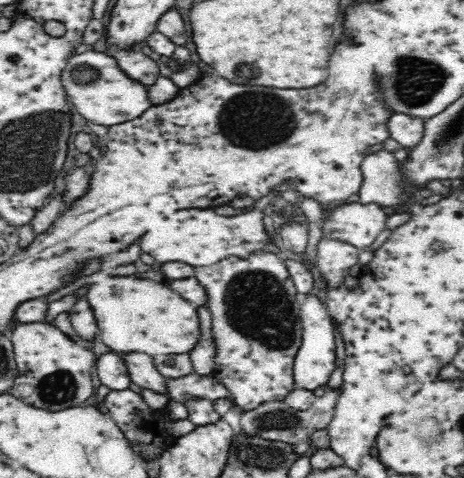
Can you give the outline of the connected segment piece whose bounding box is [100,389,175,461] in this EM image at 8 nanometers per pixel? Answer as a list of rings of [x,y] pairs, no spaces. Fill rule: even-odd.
[[[110,390],[109,394],[102,398],[100,407],[114,419],[126,438],[133,442],[131,444],[133,449],[144,461],[148,461],[153,456],[160,456],[163,449],[175,439],[168,429],[168,424],[172,424],[173,420],[168,417],[167,407],[151,409],[141,396],[132,390]]]

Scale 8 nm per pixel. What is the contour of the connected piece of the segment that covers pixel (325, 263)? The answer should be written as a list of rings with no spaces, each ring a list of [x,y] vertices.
[[[322,235],[317,246],[316,258],[327,288],[344,282],[343,276],[348,276],[349,268],[358,262],[358,254],[361,251],[344,240]]]

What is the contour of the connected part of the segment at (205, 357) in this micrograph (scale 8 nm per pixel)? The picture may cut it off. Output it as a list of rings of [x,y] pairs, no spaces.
[[[205,306],[196,307],[199,330],[198,343],[191,348],[187,356],[193,365],[193,372],[200,375],[210,375],[215,366],[215,345],[211,332],[211,314]]]

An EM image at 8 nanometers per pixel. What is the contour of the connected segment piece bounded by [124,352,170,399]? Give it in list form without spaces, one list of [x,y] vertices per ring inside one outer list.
[[[124,353],[124,361],[131,378],[131,382],[144,390],[152,390],[170,399],[168,383],[165,376],[158,370],[157,360],[145,353]]]

